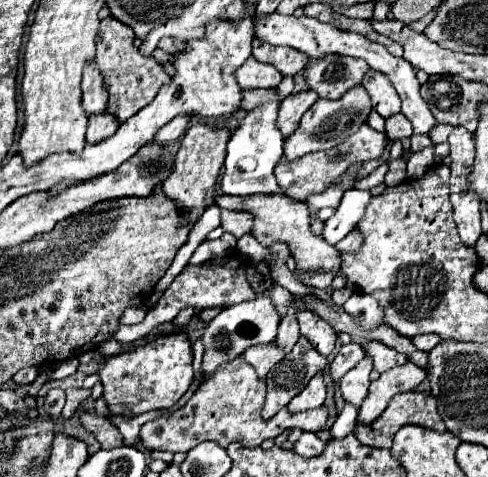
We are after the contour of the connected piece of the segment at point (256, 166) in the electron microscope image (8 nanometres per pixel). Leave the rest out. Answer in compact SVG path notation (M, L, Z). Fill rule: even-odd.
M283 77L275 87L277 97L249 111L241 121L235 133L227 143L227 159L225 159L225 175L221 181L221 189L227 195L283 195L285 191L277 185L273 169L283 155L283 135L277 129L277 113L283 103L293 93L293 77Z

